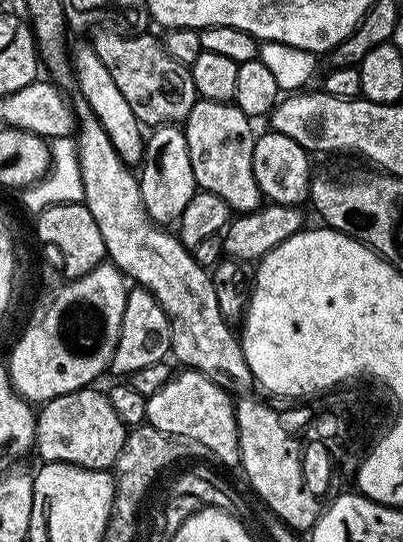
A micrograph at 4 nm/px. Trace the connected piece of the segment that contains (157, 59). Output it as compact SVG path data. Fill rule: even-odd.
M110 28L99 29L97 31L99 34L93 35L94 51L96 56L100 56L100 60L104 60L104 68L108 68L113 82L116 83L116 88L120 88L124 100L128 100L132 112L136 112L143 127L153 128L185 123L188 112L192 112L195 102L199 101L189 65L174 59L166 50L163 39L153 38L150 32L134 32L131 33L131 38L121 38L120 35L106 29Z

